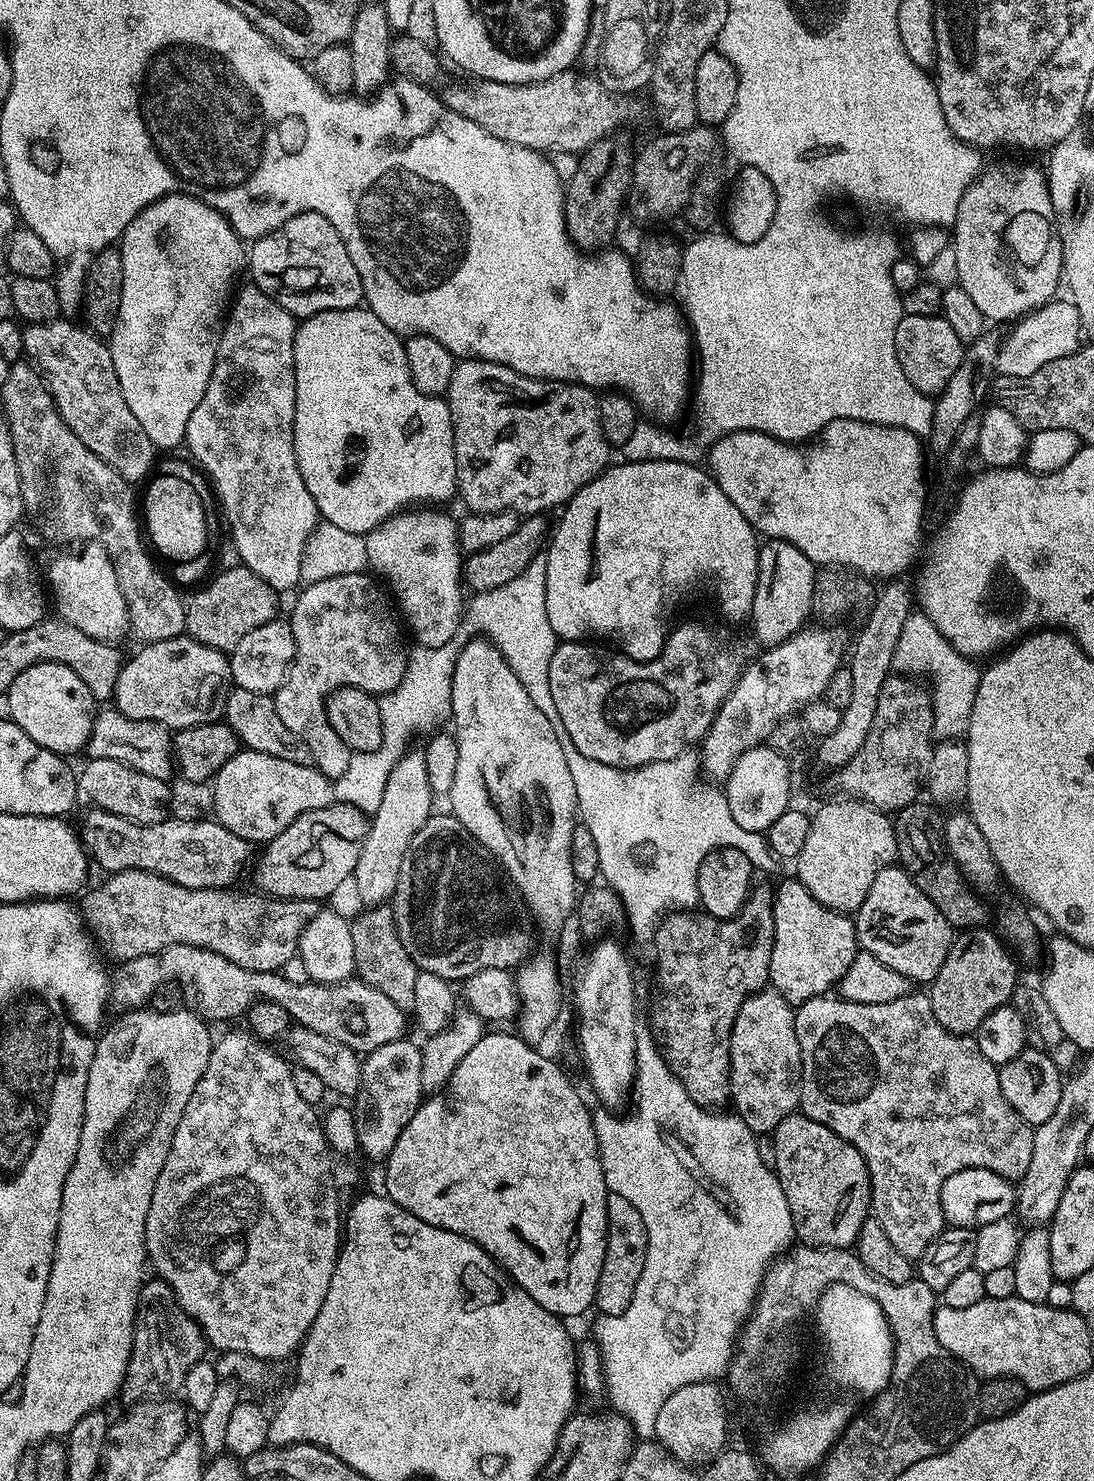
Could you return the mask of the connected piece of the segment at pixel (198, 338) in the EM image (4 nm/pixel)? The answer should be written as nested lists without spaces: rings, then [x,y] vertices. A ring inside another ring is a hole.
[[[183,194],[163,196],[143,208],[126,226],[118,247],[122,258],[122,306],[110,337],[118,386],[122,386],[126,406],[130,406],[157,450],[181,447],[190,414],[202,402],[214,370],[220,334],[237,287],[236,275],[246,264],[246,248],[219,210]]]

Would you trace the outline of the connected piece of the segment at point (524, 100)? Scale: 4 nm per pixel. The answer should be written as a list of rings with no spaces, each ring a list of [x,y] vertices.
[[[569,70],[537,84],[503,84],[480,80],[477,88],[452,84],[442,99],[450,110],[478,122],[494,138],[535,152],[576,152],[582,154],[594,142],[613,135],[632,116],[627,99],[613,94],[595,75]]]

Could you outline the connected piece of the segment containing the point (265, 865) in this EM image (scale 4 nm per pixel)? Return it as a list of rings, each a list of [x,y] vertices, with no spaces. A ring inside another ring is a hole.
[[[335,802],[318,810],[304,812],[282,834],[267,841],[264,853],[255,861],[256,884],[265,896],[277,900],[315,900],[324,902],[352,875],[358,854],[368,833],[369,817],[353,804]]]

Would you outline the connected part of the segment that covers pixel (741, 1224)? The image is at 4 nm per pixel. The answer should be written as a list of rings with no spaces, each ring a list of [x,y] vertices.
[[[648,1034],[636,1037],[636,1078],[632,1082],[631,1104],[632,1113],[629,1116],[616,1116],[620,1114],[612,1110],[600,1110],[604,1112],[597,1111],[592,1121],[598,1138],[602,1174],[606,1178],[609,1192],[628,1199],[634,1205],[634,1210],[642,1214],[648,1239],[646,1266],[642,1266],[642,1278],[638,1278],[638,1286],[634,1286],[634,1298],[630,1298],[630,1306],[626,1306],[626,1310],[622,1310],[622,1314],[617,1316],[600,1316],[597,1319],[594,1340],[599,1344],[600,1354],[604,1358],[606,1397],[613,1404],[611,1407],[632,1424],[632,1429],[640,1440],[651,1440],[656,1435],[658,1410],[662,1410],[666,1398],[670,1398],[674,1390],[682,1390],[682,1386],[690,1386],[694,1382],[716,1382],[727,1373],[728,1365],[732,1363],[732,1354],[736,1351],[736,1337],[739,1336],[744,1321],[748,1319],[748,1313],[756,1302],[756,1295],[760,1293],[764,1274],[768,1271],[769,1264],[793,1243],[794,1225],[780,1180],[775,1171],[762,1162],[762,1154],[758,1154],[757,1133],[752,1132],[750,1126],[746,1126],[746,1122],[742,1122],[738,1115],[727,1116],[727,1111],[703,1108],[701,1104],[694,1102],[694,1098],[686,1094],[686,1086],[682,1086],[682,1082],[678,1082],[678,1078],[670,1070],[655,1039]]]

